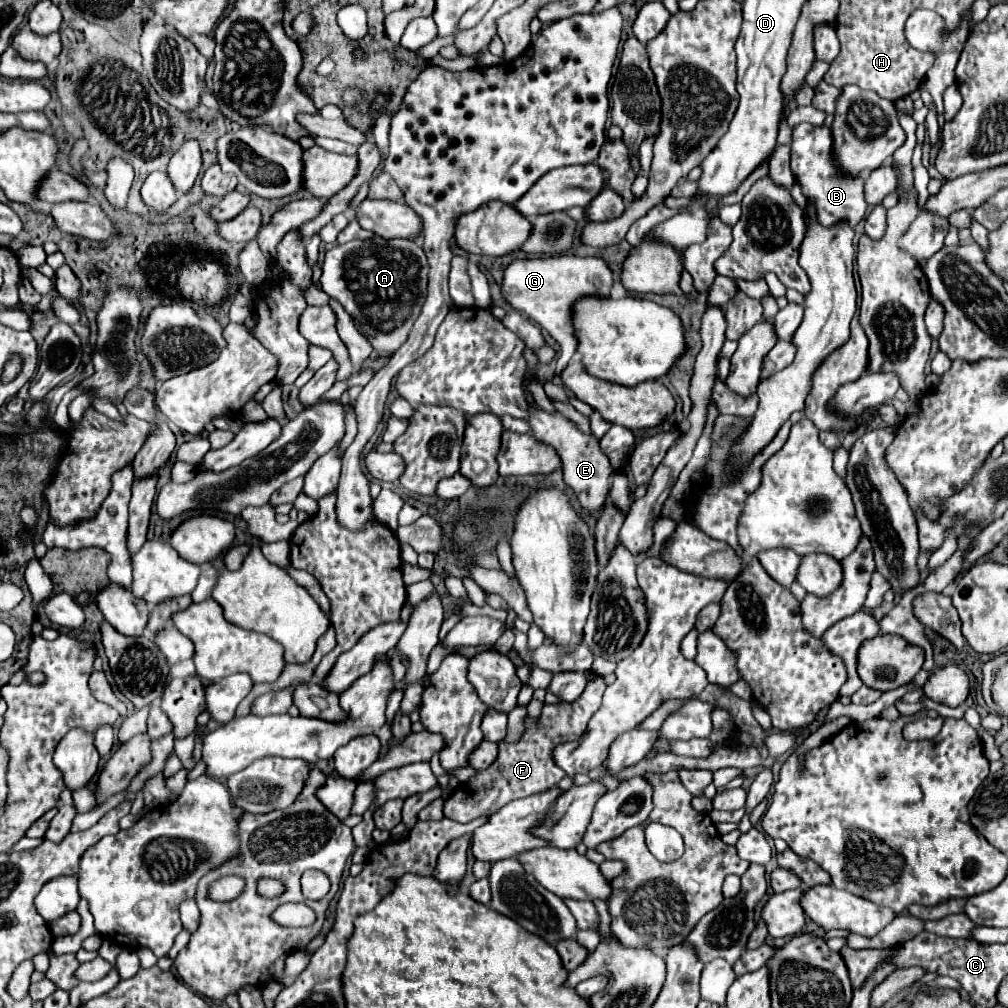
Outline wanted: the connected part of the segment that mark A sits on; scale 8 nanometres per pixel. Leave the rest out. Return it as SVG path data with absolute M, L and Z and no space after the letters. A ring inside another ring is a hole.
M375 235L367 241L335 245L325 253L323 291L345 307L377 353L393 353L407 339L427 299L427 273L427 257L415 241L383 241Z

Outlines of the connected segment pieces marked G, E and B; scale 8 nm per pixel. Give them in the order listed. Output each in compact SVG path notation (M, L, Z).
M557 255L557 257L513 261L505 269L503 295L513 309L523 311L539 327L547 329L551 337L561 345L561 355L555 367L555 377L559 377L561 371L567 367L579 343L575 339L575 327L573 327L573 305L581 297L595 297L595 295L609 297L611 285L613 285L613 273L605 259L579 257L579 255Z
M531 403L531 415L527 417L527 423L531 427L531 435L535 435L535 439L541 439L543 443L555 447L561 455L563 461L563 477L565 483L577 493L577 501L581 507L585 507L587 511L599 511L609 495L609 475L611 475L611 463L607 459L607 455L603 455L601 447L599 447L599 439L587 433L581 433L577 429L577 425L563 417L561 413L551 413L545 409L535 407L535 403Z
M799 123L793 127L791 171L795 173L795 179L801 183L803 193L807 195L807 201L815 205L817 219L821 225L831 227L831 225L847 219L849 225L855 227L863 219L863 215L867 211L867 203L863 199L863 177L853 179L853 177L837 171L837 167L833 163L833 155L831 155L829 127L815 127L809 123Z

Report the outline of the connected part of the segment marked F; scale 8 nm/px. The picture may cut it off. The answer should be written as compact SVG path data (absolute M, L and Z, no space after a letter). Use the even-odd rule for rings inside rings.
M593 673L591 681L587 683L585 691L581 693L581 697L575 703L543 705L539 719L525 717L525 731L523 731L521 739L515 743L499 741L499 755L497 755L495 763L483 771L477 771L473 779L469 779L467 783L463 783L451 791L451 795L445 801L445 817L459 821L459 823L469 823L477 817L493 815L503 805L507 805L515 799L537 795L537 793L543 793L543 791L549 791L551 787L555 787L565 777L565 771L555 765L555 761L551 759L551 751L557 745L575 741L583 735L589 719L601 705L601 697L603 697L605 689L607 689L607 685L605 685L603 677Z

